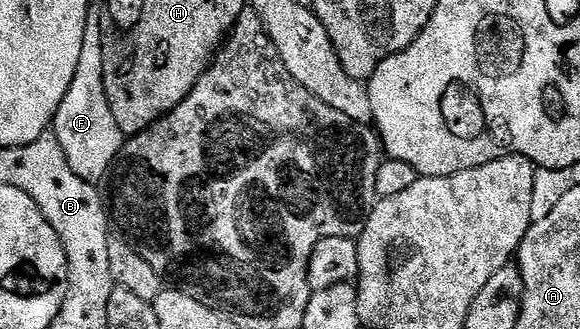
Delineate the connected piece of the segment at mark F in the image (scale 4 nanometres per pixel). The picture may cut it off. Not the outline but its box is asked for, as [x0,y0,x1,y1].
[51,16,127,183]

